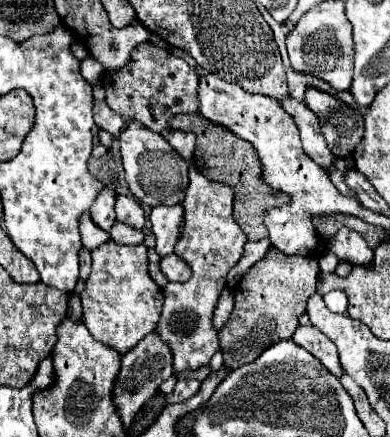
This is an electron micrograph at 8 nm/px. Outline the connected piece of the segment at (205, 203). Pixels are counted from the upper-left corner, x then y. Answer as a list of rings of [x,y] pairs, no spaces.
[[[195,167],[189,169],[189,187],[183,201],[185,207],[185,233],[175,245],[175,255],[191,265],[191,279],[185,283],[169,283],[165,291],[163,313],[157,323],[157,331],[171,345],[173,369],[197,369],[209,365],[213,353],[219,349],[217,333],[211,325],[213,311],[219,293],[225,287],[229,269],[241,259],[243,245],[247,241],[245,233],[233,219],[233,191],[227,185],[209,181]]]

